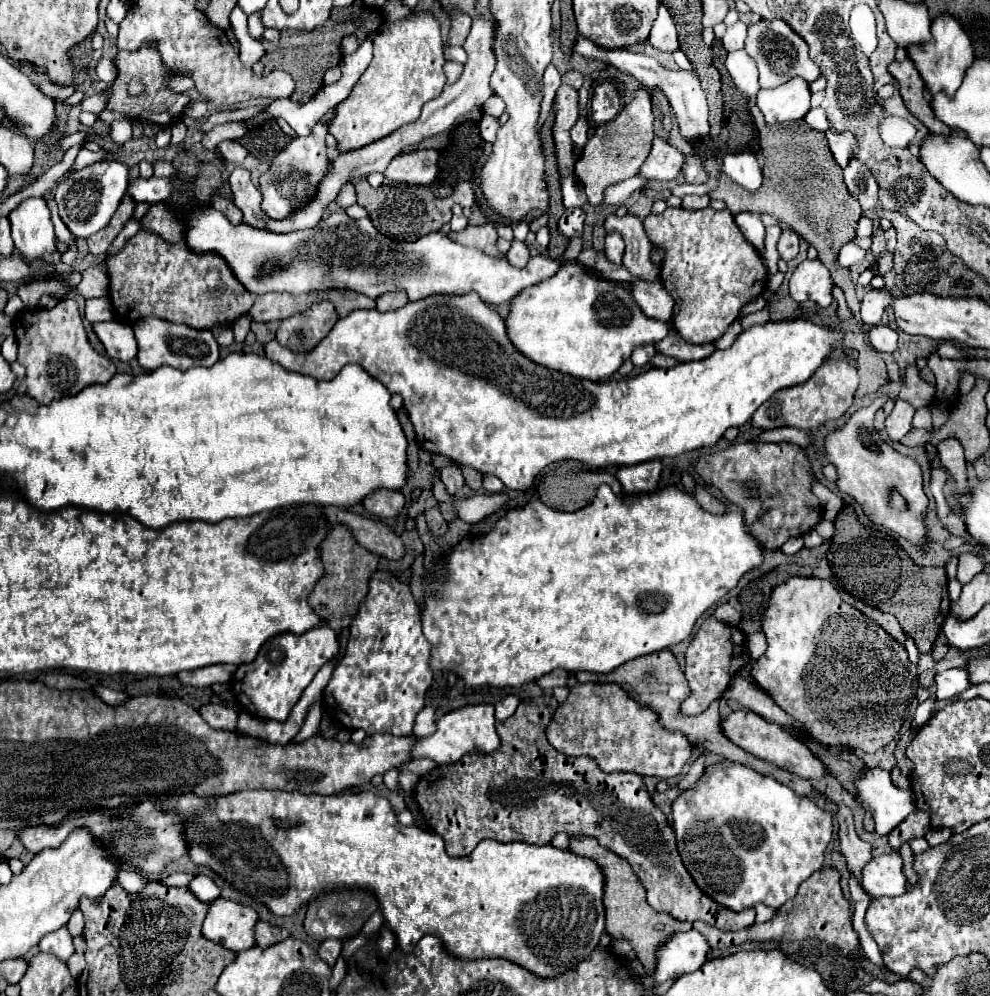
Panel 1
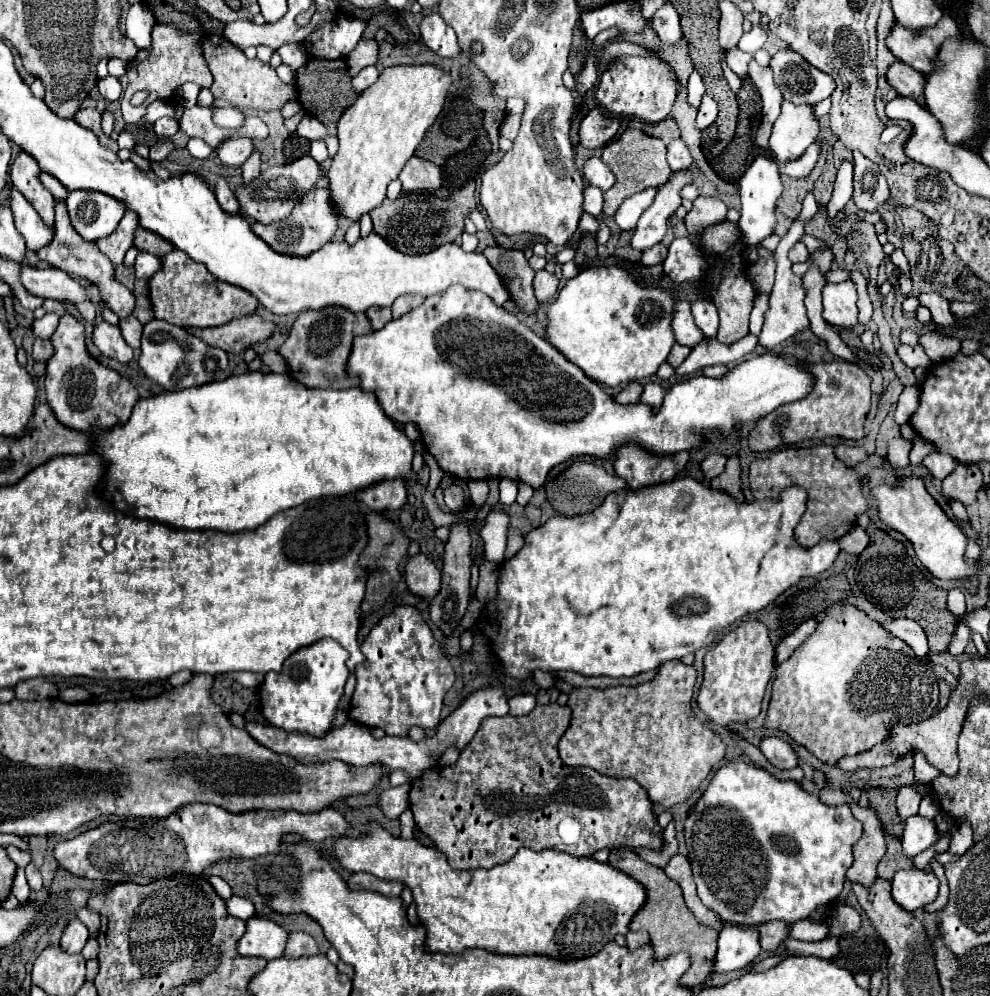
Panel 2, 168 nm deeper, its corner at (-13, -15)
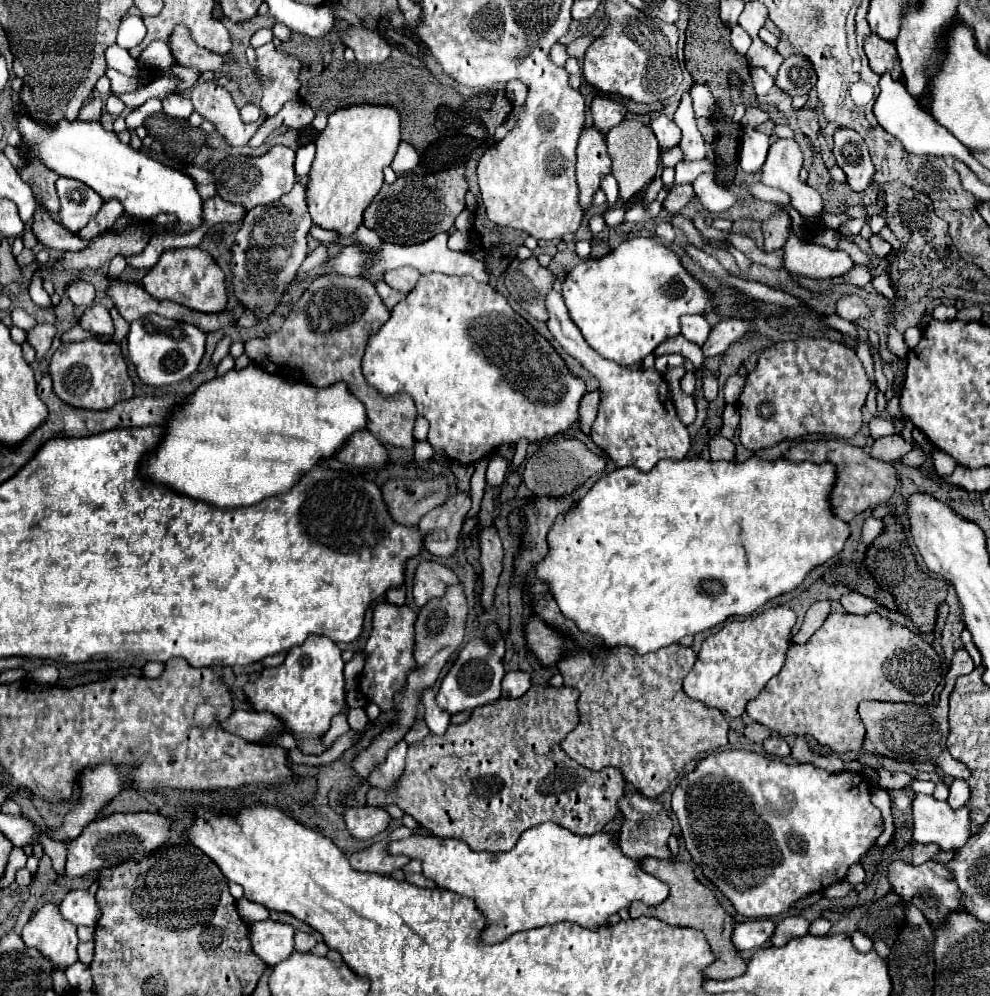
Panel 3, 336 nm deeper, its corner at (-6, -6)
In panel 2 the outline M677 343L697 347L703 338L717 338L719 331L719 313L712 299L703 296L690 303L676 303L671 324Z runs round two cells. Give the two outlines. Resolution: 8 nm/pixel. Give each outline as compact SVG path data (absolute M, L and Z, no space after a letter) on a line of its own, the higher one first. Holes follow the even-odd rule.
M703 296L691 303L692 315L705 338L717 338L719 331L719 313L712 299Z
M689 301L676 303L671 326L677 343L688 346L690 349L697 347L697 344L705 337L702 330L696 325Z

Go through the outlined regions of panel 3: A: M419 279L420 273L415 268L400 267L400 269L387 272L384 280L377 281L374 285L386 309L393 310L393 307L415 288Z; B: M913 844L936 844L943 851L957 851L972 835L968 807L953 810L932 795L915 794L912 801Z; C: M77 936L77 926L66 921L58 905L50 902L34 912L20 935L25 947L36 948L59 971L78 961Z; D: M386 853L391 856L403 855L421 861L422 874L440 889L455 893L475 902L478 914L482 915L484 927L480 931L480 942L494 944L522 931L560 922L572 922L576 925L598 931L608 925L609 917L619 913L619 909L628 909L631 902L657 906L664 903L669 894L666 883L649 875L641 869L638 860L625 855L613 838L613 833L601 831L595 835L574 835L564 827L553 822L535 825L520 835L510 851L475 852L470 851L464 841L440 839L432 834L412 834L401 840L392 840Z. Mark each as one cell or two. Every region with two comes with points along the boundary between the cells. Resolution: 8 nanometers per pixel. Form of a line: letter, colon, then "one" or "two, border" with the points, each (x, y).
A: two, border (384, 279), (394, 290), (406, 294)
B: one
C: one
D: one

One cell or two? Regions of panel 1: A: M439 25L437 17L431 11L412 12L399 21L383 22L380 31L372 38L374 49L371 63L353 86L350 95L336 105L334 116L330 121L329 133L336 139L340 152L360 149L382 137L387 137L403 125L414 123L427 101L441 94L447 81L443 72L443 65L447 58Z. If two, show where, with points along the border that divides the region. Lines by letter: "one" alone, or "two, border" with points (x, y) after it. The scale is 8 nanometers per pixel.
A: one

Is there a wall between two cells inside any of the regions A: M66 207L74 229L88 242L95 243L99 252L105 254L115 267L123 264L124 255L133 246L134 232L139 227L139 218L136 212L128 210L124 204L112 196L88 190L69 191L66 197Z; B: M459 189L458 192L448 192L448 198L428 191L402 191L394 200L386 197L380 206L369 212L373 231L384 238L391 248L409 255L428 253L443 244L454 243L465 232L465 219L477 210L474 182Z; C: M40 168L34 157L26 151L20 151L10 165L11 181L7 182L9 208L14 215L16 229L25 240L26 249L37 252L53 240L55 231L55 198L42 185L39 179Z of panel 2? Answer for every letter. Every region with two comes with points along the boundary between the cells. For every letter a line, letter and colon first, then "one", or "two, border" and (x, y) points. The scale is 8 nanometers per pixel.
A: two, border (127, 209), (115, 228), (108, 235), (100, 237), (95, 243)
B: one
C: two, border (11, 181), (32, 207), (53, 232)

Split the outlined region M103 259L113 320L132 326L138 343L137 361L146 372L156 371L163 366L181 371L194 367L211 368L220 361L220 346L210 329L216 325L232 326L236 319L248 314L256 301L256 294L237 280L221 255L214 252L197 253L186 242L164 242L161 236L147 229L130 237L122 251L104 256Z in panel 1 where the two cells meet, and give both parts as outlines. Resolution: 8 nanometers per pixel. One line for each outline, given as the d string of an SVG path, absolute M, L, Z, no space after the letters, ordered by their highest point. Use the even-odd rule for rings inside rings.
M147 229L130 237L122 251L103 259L113 320L118 323L133 326L138 320L154 317L210 330L216 325L232 326L236 319L248 314L256 301L256 294L237 280L221 255L197 253L186 242L164 242L161 236Z
M154 317L138 320L132 329L137 338L138 364L146 372L168 366L172 369L188 371L194 367L210 367L220 361L220 346L210 330L198 330L194 327L165 322Z

